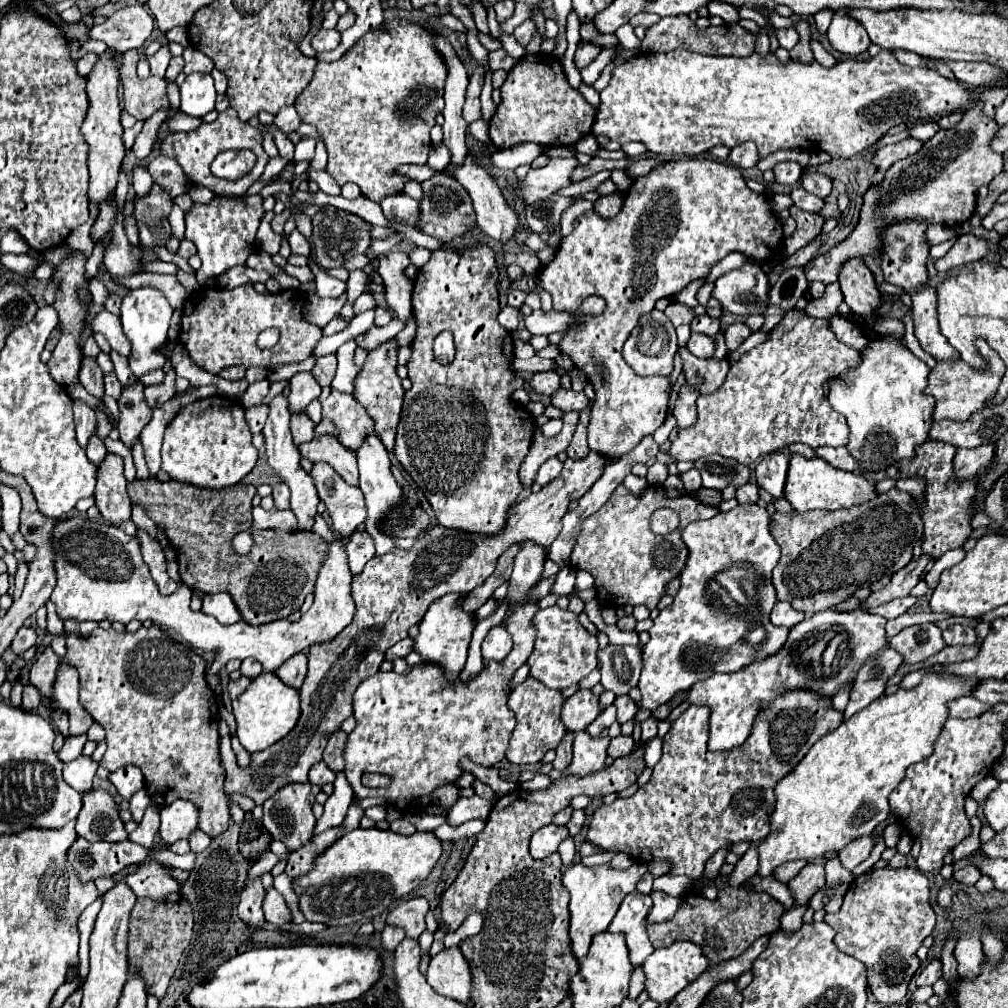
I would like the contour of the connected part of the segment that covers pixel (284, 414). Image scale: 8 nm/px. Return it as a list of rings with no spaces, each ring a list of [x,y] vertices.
[[[279,393],[277,397],[273,397],[273,401],[269,403],[269,417],[267,417],[267,423],[263,427],[263,435],[265,435],[265,447],[267,447],[267,463],[269,467],[281,475],[281,479],[287,483],[287,487],[291,489],[291,511],[297,515],[299,519],[299,529],[301,531],[311,531],[313,529],[313,519],[317,515],[317,505],[319,505],[319,495],[317,495],[317,489],[311,481],[311,477],[299,467],[299,451],[297,447],[293,445],[293,437],[291,437],[291,431],[289,431],[289,417],[291,417],[291,411],[289,411],[289,401],[283,393]]]

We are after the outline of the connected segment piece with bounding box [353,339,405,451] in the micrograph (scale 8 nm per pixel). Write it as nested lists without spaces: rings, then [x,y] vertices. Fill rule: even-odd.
[[[391,339],[367,355],[363,371],[355,379],[355,393],[353,393],[355,399],[365,407],[365,411],[373,419],[375,433],[387,451],[393,451],[395,445],[395,429],[399,423],[399,413],[405,393],[401,387],[401,379],[395,375],[395,367],[397,367],[397,343],[395,339]]]

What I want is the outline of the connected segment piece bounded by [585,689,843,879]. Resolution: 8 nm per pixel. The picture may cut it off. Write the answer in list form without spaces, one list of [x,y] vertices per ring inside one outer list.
[[[797,689],[789,691],[769,707],[761,707],[753,721],[749,739],[733,751],[709,751],[709,709],[705,705],[691,705],[673,723],[669,733],[663,737],[663,755],[653,769],[647,785],[639,787],[631,797],[619,797],[611,805],[601,805],[593,811],[593,819],[585,841],[605,851],[615,849],[627,853],[635,861],[651,863],[653,859],[669,859],[673,871],[669,875],[687,875],[689,879],[701,879],[707,859],[719,847],[731,847],[739,841],[761,841],[769,835],[769,815],[775,807],[775,785],[797,763],[807,751],[829,731],[843,723],[843,713],[831,705],[831,699],[817,697],[815,691]]]

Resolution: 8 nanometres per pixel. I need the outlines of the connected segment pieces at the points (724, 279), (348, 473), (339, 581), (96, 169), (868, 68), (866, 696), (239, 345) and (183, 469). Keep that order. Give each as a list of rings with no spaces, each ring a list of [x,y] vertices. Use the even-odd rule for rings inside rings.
[[[743,263],[715,281],[713,297],[737,315],[763,315],[769,303],[769,281],[755,263]]]
[[[323,435],[319,439],[309,441],[307,445],[301,445],[301,455],[309,461],[327,461],[335,467],[335,471],[351,485],[357,487],[357,459],[355,453],[343,447],[335,437]]]
[[[67,517],[61,519],[59,523],[55,523],[53,527],[53,565],[55,565],[55,575],[57,575],[57,585],[51,593],[51,601],[57,605],[57,615],[61,619],[73,617],[77,621],[119,621],[119,623],[129,623],[131,619],[139,619],[139,621],[153,621],[153,623],[161,623],[167,625],[171,629],[175,629],[179,635],[183,635],[183,639],[187,639],[195,649],[203,649],[203,651],[213,651],[217,649],[219,655],[213,661],[211,667],[207,667],[207,675],[217,673],[229,659],[247,659],[253,657],[257,659],[265,671],[275,673],[281,663],[285,663],[291,655],[301,653],[305,649],[309,649],[311,645],[317,643],[327,643],[329,639],[335,639],[351,621],[355,615],[355,603],[351,597],[351,581],[353,575],[347,567],[347,555],[345,555],[345,545],[341,541],[335,541],[329,545],[329,557],[323,563],[317,583],[315,583],[315,601],[311,605],[311,609],[307,613],[301,615],[301,619],[297,623],[289,623],[289,621],[271,621],[265,625],[249,625],[243,621],[237,621],[233,625],[221,625],[217,623],[217,619],[201,613],[201,611],[191,611],[189,609],[189,595],[193,595],[193,591],[181,583],[181,587],[165,597],[157,591],[157,585],[153,583],[153,577],[149,575],[149,567],[145,567],[145,561],[141,559],[141,551],[139,551],[139,543],[135,537],[123,533],[119,527],[109,525],[109,523],[99,523],[99,521],[91,521],[91,519],[83,519],[83,517]]]
[[[109,51],[101,53],[97,63],[93,65],[91,73],[87,75],[87,97],[89,97],[89,111],[85,115],[85,123],[81,125],[81,133],[85,141],[89,143],[89,199],[93,203],[101,203],[109,199],[111,191],[117,185],[119,177],[119,167],[125,157],[125,147],[123,147],[123,127],[119,123],[119,97],[117,97],[117,85],[119,85],[119,67],[121,67],[121,57],[109,55]]]
[[[675,49],[671,53],[637,53],[633,59],[617,65],[611,71],[611,81],[609,85],[601,91],[601,105],[599,105],[599,113],[595,119],[595,135],[603,133],[607,135],[611,141],[617,141],[619,145],[631,143],[631,141],[641,141],[647,151],[651,153],[659,153],[659,155],[699,155],[709,151],[715,145],[727,145],[727,147],[737,147],[745,141],[755,141],[759,147],[761,157],[767,157],[773,151],[779,149],[805,149],[805,151],[825,151],[831,155],[831,159],[839,159],[839,157],[851,157],[861,153],[863,149],[871,147],[875,141],[879,141],[893,125],[905,123],[909,129],[915,127],[917,123],[935,119],[939,115],[945,113],[953,113],[957,109],[967,109],[973,103],[975,95],[961,85],[957,79],[945,79],[941,77],[937,71],[927,69],[927,67],[907,67],[901,65],[895,55],[887,49],[881,49],[875,57],[871,57],[869,61],[857,61],[857,59],[845,59],[835,63],[831,69],[821,67],[817,61],[813,61],[811,65],[803,65],[797,61],[789,61],[787,65],[783,65],[773,53],[769,53],[767,57],[761,57],[757,53],[749,55],[749,57],[713,57],[713,55],[701,55],[701,53],[693,53],[687,49]]]
[[[885,647],[877,659],[869,659],[861,671],[857,671],[857,679],[851,689],[849,703],[845,707],[845,719],[853,717],[857,711],[867,707],[867,703],[875,701],[885,693],[885,683],[895,675],[899,665],[903,663],[901,655],[893,651],[893,647]]]
[[[241,285],[235,289],[201,287],[191,293],[183,307],[179,341],[187,349],[193,363],[209,373],[219,373],[221,369],[227,369],[231,365],[263,365],[267,369],[275,369],[285,363],[307,359],[321,339],[321,329],[305,321],[303,307],[303,291],[261,295],[253,289],[253,285]],[[269,327],[279,329],[279,341],[271,349],[259,349],[257,335]]]
[[[213,395],[183,407],[165,429],[161,455],[161,469],[169,473],[173,481],[209,489],[237,485],[257,463],[257,449],[251,443],[243,407],[225,395]]]

